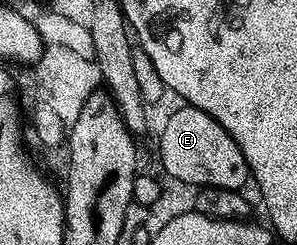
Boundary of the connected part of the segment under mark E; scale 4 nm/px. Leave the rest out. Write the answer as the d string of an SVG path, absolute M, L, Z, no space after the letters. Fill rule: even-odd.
M188 104L183 109L173 113L165 128L160 130L159 137L161 137L159 143L161 165L171 178L181 183L195 185L194 187L207 185L225 187L226 190L242 190L245 187L243 185L247 181L250 182L250 169L237 141L225 131L225 127L221 127L207 112L201 111L195 105Z

